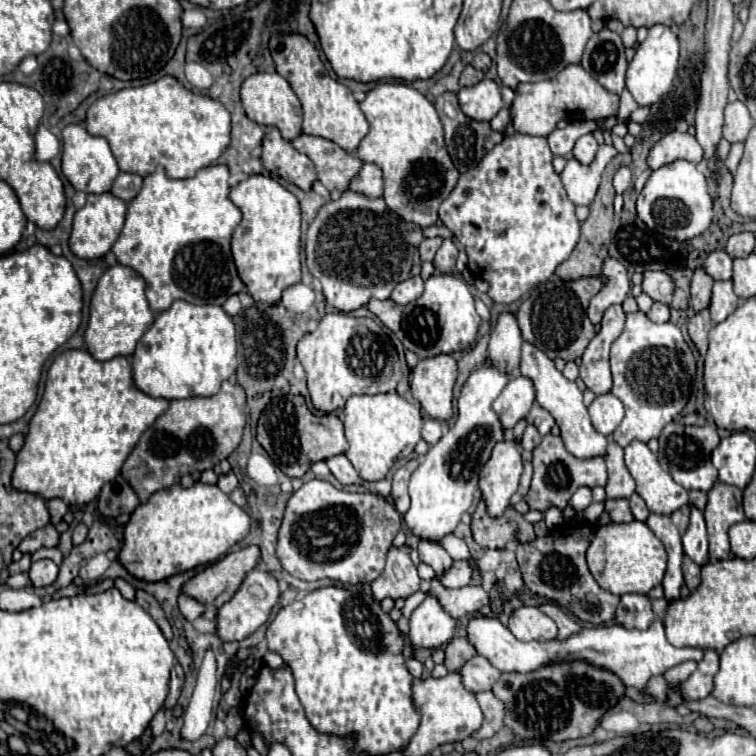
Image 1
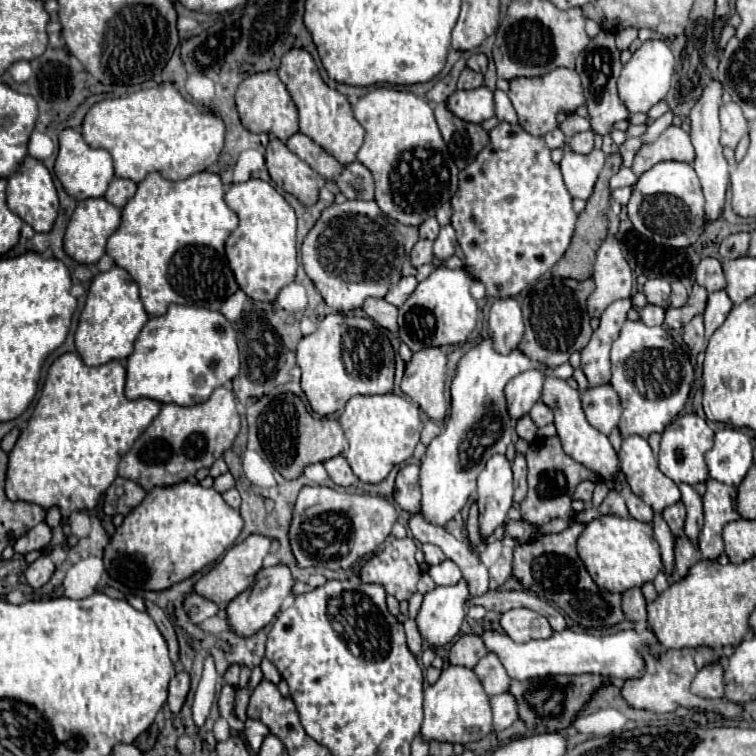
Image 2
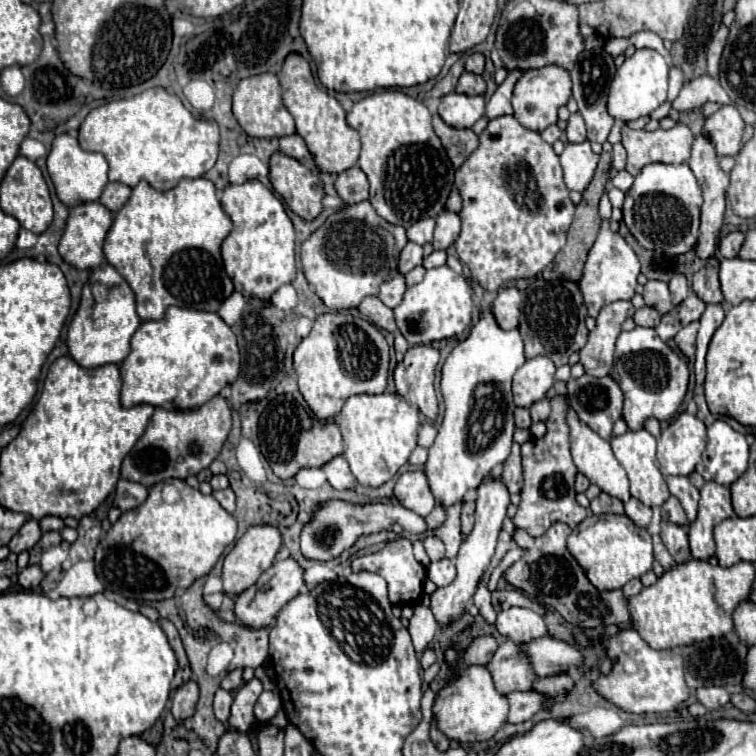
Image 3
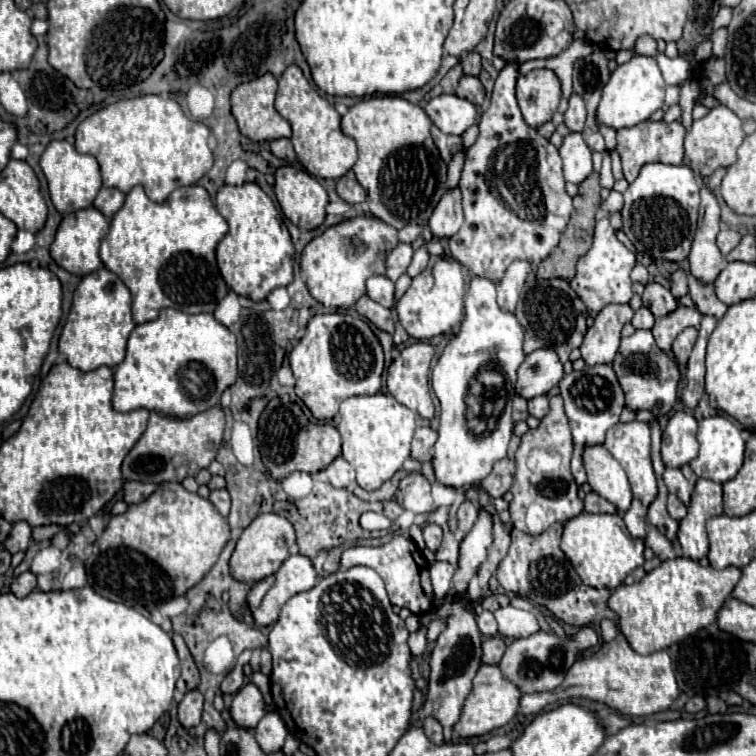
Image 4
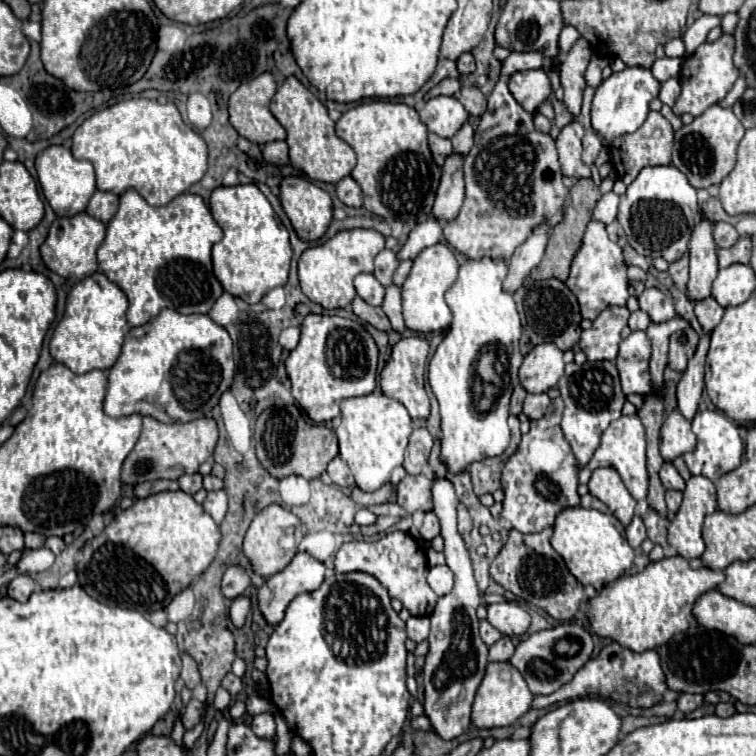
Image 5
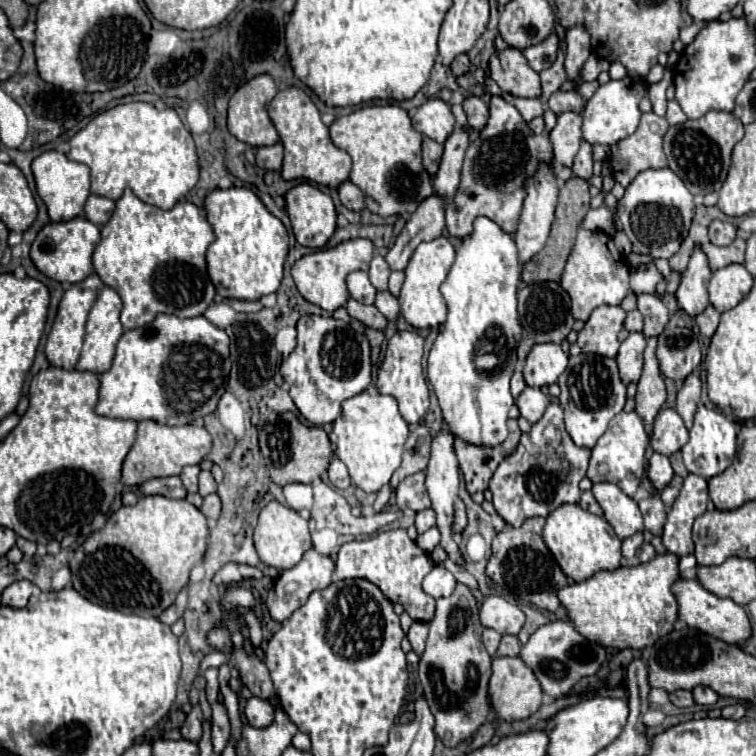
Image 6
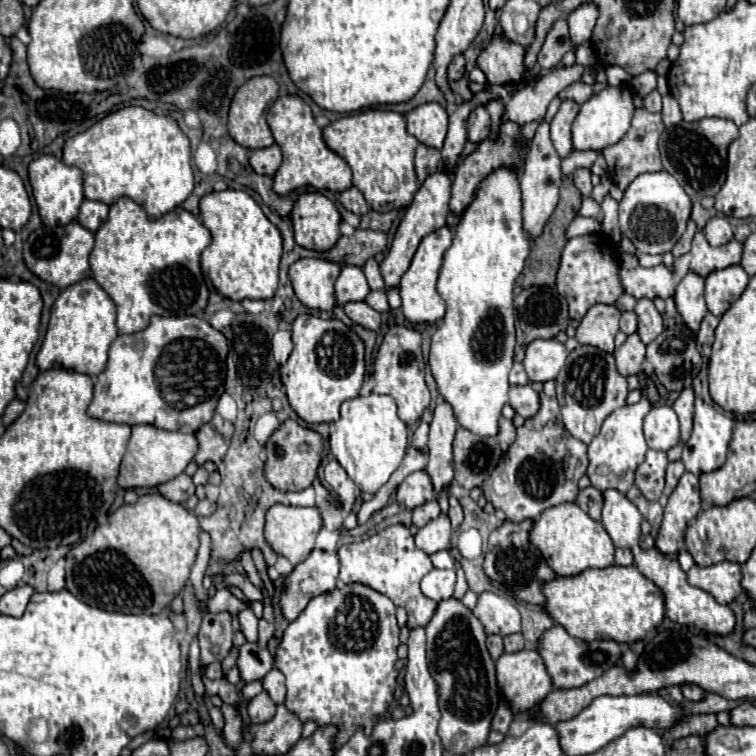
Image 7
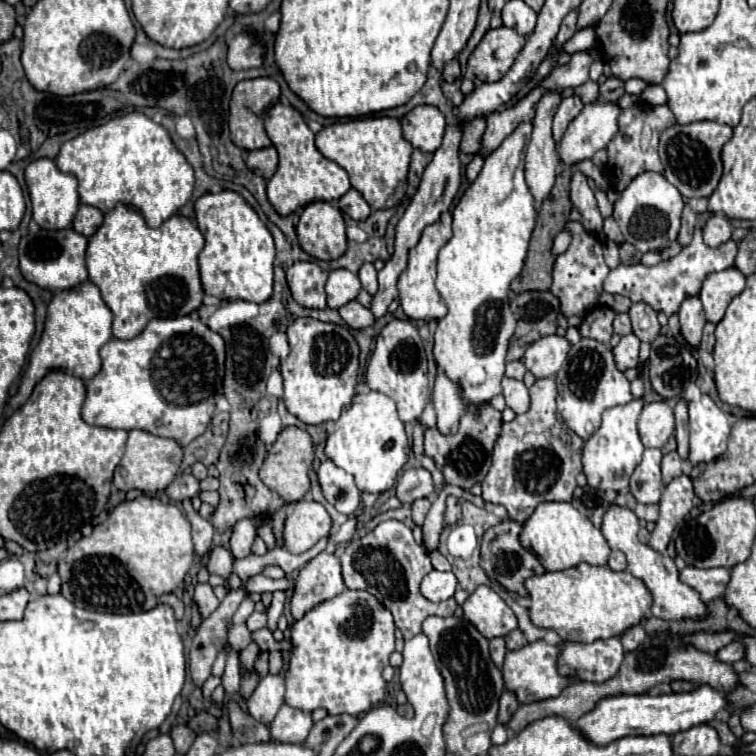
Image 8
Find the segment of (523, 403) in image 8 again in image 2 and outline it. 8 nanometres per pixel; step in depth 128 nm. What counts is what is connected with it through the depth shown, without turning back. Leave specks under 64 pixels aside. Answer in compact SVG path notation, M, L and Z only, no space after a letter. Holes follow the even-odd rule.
M536 402L528 416L534 420L534 424L536 424L538 428L544 428L546 424L554 422L554 414L552 414L552 410L550 410L544 402Z

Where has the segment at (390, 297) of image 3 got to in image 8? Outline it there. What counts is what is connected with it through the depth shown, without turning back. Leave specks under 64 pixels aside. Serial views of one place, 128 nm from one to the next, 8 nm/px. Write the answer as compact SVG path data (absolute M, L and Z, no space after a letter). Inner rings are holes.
M338 268L330 272L330 278L326 282L326 294L328 294L328 308L340 308L348 302L352 302L358 292L362 290L358 274Z

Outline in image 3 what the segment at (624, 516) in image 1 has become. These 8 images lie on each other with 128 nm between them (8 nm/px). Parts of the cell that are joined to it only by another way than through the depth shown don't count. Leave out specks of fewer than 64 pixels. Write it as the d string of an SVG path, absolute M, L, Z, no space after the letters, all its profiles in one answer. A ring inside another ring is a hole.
M604 492L590 502L590 508L592 508L594 514L606 514L606 512L624 514L624 504L618 498L614 498L610 494L604 494Z

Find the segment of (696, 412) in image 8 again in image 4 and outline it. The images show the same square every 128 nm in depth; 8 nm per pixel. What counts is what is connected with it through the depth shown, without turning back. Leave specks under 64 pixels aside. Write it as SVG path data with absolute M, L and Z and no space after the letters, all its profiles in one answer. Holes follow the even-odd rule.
M710 416L710 418L700 420L698 422L698 442L700 442L698 458L690 462L698 478L708 478L712 482L724 484L738 474L744 462L744 438L740 430L726 416Z

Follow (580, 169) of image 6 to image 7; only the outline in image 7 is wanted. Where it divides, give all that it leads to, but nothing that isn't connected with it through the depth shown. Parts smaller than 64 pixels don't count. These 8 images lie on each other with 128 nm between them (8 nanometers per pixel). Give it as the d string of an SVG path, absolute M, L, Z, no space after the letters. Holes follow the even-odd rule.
M578 168L578 170L574 170L574 184L576 184L576 188L582 192L582 196L590 196L590 192L592 192L592 182L590 182L590 170L588 168Z

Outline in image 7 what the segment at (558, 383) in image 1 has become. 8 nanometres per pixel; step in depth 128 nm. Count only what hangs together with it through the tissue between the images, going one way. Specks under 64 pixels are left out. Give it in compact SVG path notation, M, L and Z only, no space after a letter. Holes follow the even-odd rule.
M604 490L604 508L602 508L602 524L610 534L616 548L638 548L640 538L640 522L642 514L636 504L626 498L626 494L618 490Z

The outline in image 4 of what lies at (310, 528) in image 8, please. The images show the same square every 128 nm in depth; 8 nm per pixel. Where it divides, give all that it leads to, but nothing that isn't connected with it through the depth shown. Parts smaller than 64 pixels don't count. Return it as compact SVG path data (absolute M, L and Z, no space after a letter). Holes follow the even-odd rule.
M260 514L238 538L236 548L232 552L230 558L230 574L234 580L238 582L246 582L246 584L256 584L258 580L274 574L280 564L288 558L288 550L294 544L294 528L290 526L290 522L286 522L286 518L278 516L278 514Z

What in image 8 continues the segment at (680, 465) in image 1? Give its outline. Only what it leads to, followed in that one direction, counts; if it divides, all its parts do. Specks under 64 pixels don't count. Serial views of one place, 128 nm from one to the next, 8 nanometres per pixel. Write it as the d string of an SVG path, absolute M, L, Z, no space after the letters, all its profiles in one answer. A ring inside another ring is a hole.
M650 402L644 406L638 432L646 448L662 448L674 434L674 412L666 402Z

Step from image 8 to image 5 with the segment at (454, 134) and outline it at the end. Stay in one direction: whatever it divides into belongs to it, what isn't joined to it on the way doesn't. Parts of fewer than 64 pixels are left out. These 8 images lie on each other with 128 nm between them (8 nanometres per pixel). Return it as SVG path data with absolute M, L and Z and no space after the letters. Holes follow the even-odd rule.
M430 218L422 224L418 224L410 236L408 242L398 250L398 258L406 260L406 258L416 258L424 248L434 246L442 240L442 224L436 218Z

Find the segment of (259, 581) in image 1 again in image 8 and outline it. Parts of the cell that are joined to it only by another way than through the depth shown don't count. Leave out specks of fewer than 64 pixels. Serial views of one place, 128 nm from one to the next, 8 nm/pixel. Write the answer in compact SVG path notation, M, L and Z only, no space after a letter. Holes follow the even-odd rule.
M320 552L300 570L296 578L294 594L290 600L294 620L300 620L318 602L342 594L344 588L346 586L340 574L340 560L334 554Z

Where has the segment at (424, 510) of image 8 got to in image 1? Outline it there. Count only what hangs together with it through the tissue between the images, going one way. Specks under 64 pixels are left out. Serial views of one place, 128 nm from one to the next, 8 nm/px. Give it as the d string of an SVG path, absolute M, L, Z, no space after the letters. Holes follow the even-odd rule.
M420 542L418 544L418 554L420 554L420 562L432 566L436 574L446 572L452 566L452 562L454 562L450 558L450 554L442 546L430 544L430 542Z

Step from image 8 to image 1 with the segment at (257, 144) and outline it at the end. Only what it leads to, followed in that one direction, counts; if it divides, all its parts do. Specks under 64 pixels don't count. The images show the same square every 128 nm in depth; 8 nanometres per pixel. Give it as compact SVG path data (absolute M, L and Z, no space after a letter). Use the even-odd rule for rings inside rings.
M256 72L248 76L242 84L242 106L250 120L266 126L276 126L282 132L282 138L294 140L302 134L302 104L290 88L288 80L284 80L278 72Z

